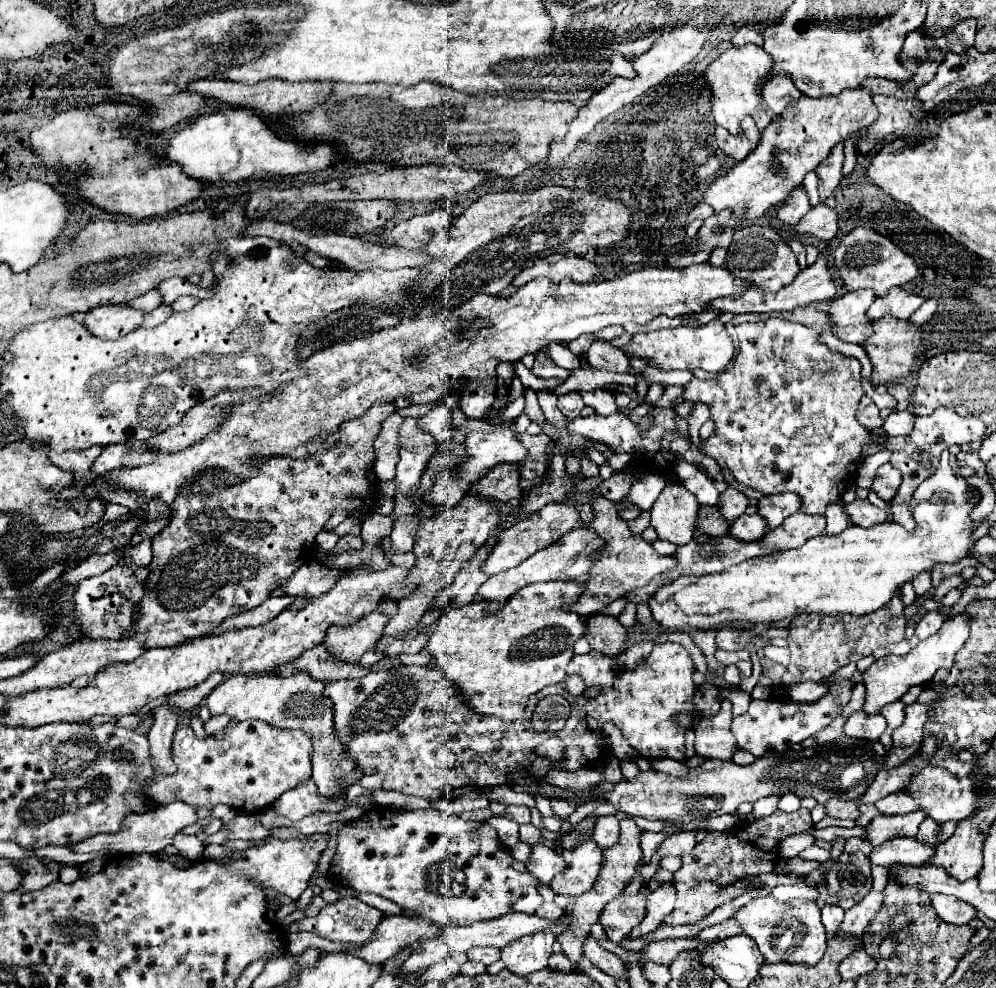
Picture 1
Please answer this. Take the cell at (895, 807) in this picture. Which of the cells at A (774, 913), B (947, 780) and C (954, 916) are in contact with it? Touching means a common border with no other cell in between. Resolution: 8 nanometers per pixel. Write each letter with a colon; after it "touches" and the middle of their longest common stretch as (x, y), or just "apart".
A: apart
B: touches (912, 799)
C: apart

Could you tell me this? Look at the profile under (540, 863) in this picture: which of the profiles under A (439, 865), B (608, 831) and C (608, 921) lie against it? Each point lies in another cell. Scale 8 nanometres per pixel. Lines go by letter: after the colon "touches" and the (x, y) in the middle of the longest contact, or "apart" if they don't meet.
A: touches (534, 875)
B: apart
C: apart

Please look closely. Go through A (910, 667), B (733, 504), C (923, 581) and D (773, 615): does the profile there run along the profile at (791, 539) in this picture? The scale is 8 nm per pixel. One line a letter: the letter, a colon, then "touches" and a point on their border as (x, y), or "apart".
A: apart
B: apart
C: apart
D: touches (800, 545)

